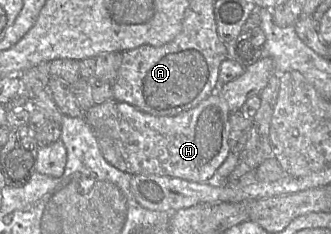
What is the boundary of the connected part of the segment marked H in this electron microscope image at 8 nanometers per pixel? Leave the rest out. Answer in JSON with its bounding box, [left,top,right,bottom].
[83,88,230,183]

